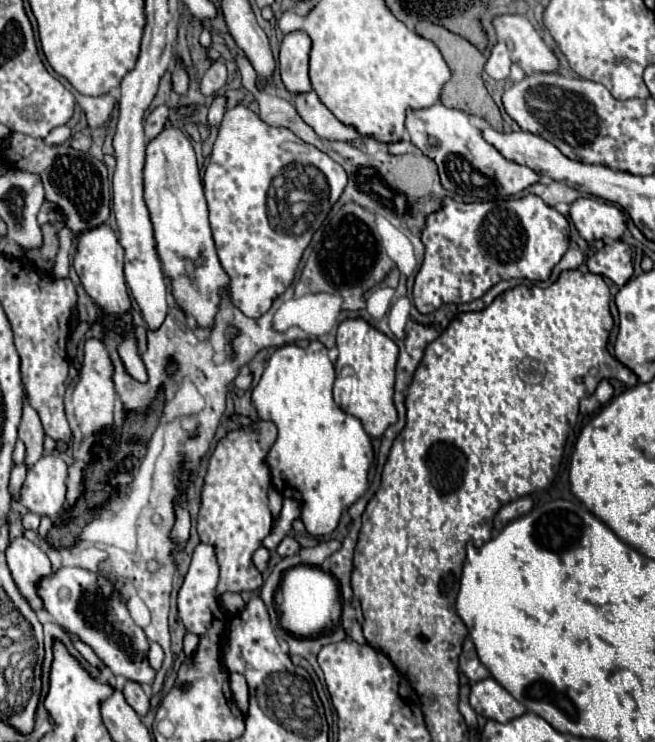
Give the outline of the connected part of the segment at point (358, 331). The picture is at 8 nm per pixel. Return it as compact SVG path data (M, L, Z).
M348 318L338 326L338 360L334 400L346 412L356 416L370 436L380 438L384 430L396 422L394 408L394 366L398 360L398 346L384 332L372 328L364 318Z

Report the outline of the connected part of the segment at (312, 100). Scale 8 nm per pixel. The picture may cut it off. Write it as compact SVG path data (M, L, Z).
M314 92L298 94L296 96L296 108L302 120L314 128L314 132L320 138L326 140L368 140L370 136L362 136L354 126L346 126L320 102L320 98Z

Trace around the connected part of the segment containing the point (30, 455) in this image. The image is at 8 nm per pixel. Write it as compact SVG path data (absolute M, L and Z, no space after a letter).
M24 396L24 414L18 428L18 438L26 444L26 466L32 466L42 456L42 440L44 440L44 428L40 422L40 416L36 410L28 404L28 398Z

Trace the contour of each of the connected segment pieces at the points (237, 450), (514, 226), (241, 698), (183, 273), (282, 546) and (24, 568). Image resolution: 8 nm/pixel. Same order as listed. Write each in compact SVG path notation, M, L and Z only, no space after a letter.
M258 420L252 428L228 432L214 448L202 486L202 506L198 514L200 540L216 548L220 580L216 598L220 610L226 612L222 596L226 592L256 590L262 586L262 574L252 564L252 554L272 530L272 514L268 508L270 468L266 464L268 450L276 440L276 426Z
M534 194L508 200L490 200L490 202L456 202L444 198L442 208L428 214L426 226L422 230L422 242L426 246L424 262L416 274L414 282L414 306L420 314L430 314L442 304L454 302L464 304L476 298L482 298L494 284L510 278L528 278L528 280L546 280L552 268L560 262L570 242L570 222L542 198Z
M230 672L230 690L232 690L236 706L242 712L246 712L248 710L248 686L246 686L246 680L244 680L242 674Z
M168 122L164 132L146 144L146 166L144 166L144 200L150 210L150 218L154 224L156 252L162 262L164 276L168 280L168 290L176 302L176 306L196 322L198 328L214 328L216 316L220 312L222 300L228 296L230 278L220 266L216 256L210 224L208 224L208 208L202 192L200 172L196 166L196 156L190 140L176 128L176 124Z
M284 536L282 542L280 542L278 548L276 548L276 552L278 552L280 556L292 556L292 554L296 554L298 550L300 550L300 546L298 546L298 542L296 542L292 536Z
M14 538L6 550L8 566L20 594L28 600L32 610L44 610L44 602L38 594L40 580L52 576L50 560L36 544L26 538Z

